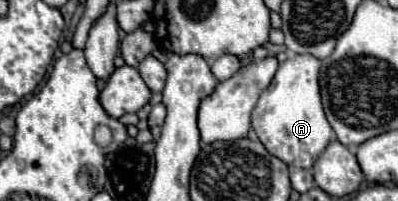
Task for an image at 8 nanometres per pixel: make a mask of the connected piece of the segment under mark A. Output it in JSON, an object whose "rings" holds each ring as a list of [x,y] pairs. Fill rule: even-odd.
{"rings":[[[294,55],[286,59],[252,111],[252,129],[262,145],[266,145],[268,153],[296,169],[310,169],[332,139],[332,127],[320,101],[318,71],[320,61],[310,55]]]}

